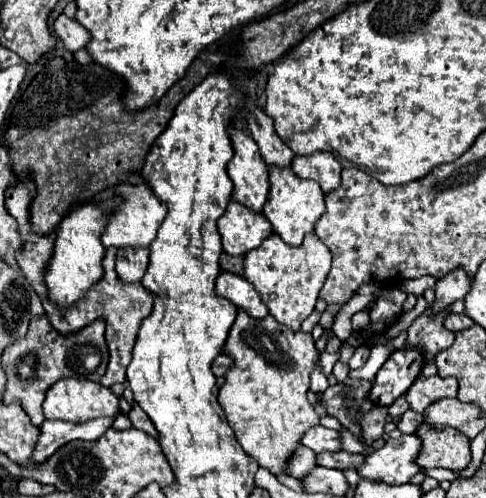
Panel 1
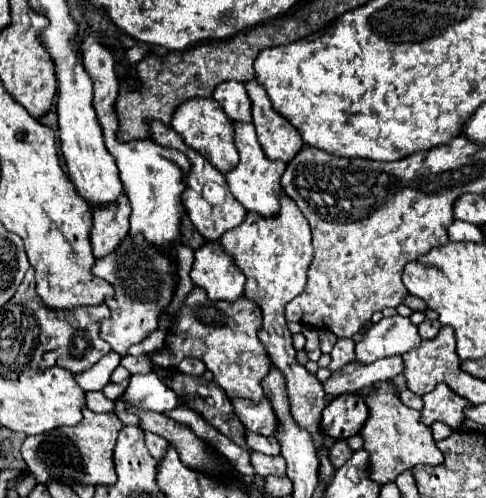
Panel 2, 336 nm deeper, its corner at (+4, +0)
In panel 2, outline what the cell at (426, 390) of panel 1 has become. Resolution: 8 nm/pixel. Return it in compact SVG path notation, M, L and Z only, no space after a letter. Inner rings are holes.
M447 384L435 386L429 394L423 396L423 410L421 410L421 422L425 426L431 426L433 422L443 422L449 428L457 430L463 422L463 410L469 406L469 402L457 394L453 394Z

